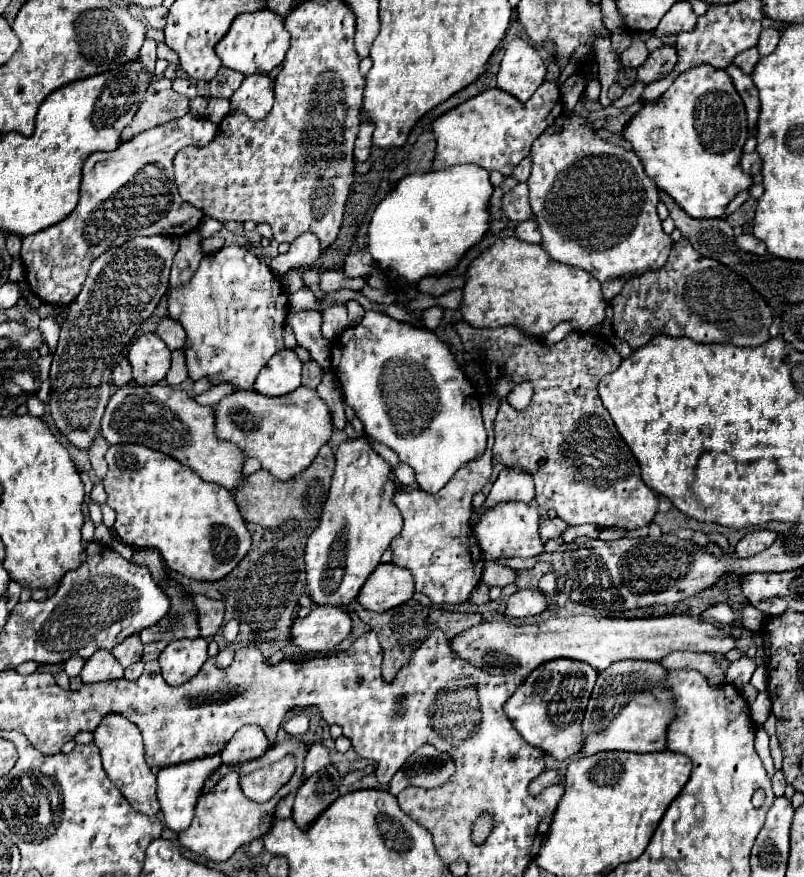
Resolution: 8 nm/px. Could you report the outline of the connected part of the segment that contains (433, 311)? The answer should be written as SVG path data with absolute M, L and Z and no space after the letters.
M433 306L422 312L422 318L426 328L434 331L443 318L443 311L440 307Z

